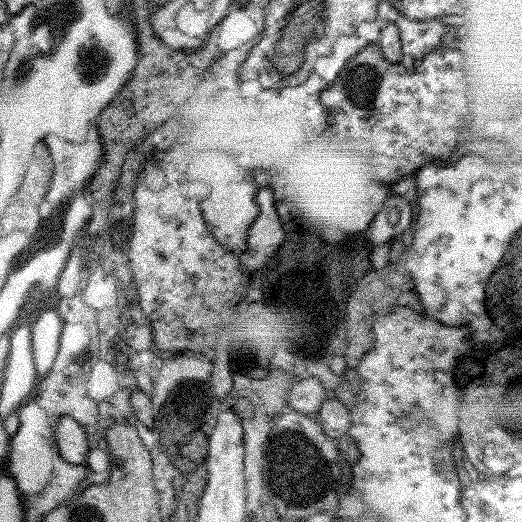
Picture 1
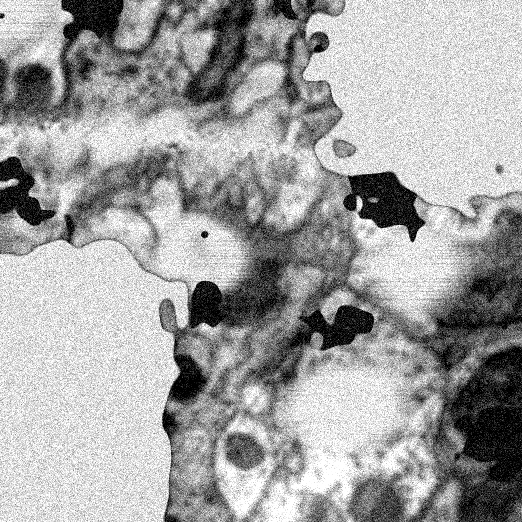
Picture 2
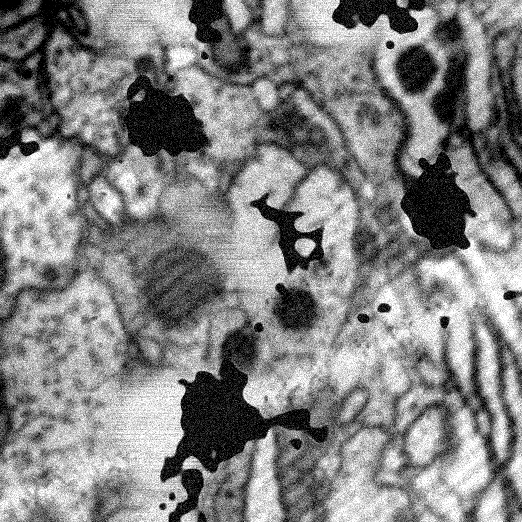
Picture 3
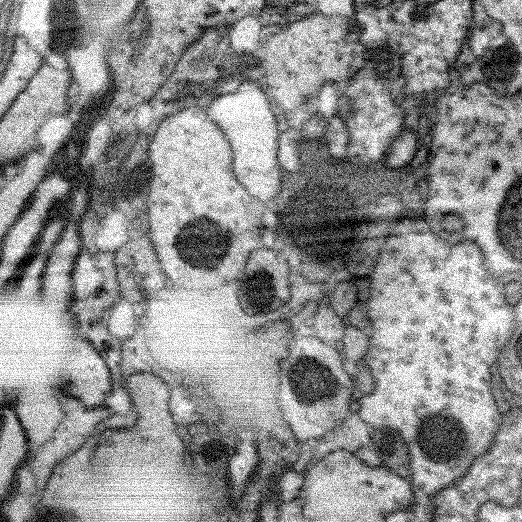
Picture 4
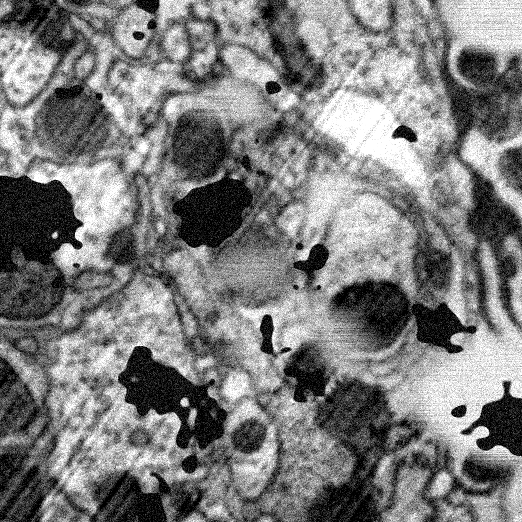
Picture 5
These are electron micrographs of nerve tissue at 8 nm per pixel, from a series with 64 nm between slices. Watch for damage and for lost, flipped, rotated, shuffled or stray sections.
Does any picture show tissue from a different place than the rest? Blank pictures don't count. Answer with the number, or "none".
none

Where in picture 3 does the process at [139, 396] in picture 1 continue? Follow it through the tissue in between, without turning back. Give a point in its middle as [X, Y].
[354, 404]

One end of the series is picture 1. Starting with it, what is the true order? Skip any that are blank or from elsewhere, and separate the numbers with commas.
1, 3, 4, 2, 5

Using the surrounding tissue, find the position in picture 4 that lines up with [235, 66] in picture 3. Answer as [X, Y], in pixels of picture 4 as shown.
[282, 5]

